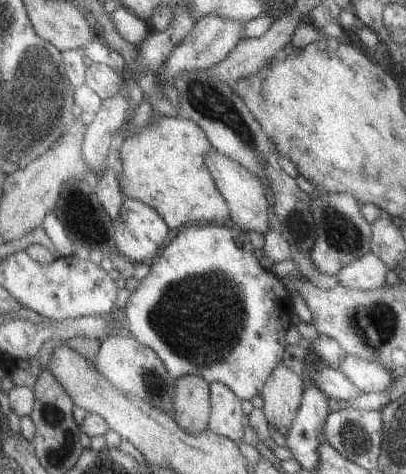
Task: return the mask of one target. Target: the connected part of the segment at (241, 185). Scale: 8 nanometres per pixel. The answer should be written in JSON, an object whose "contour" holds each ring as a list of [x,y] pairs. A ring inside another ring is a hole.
{"contour":[[[212,148],[206,155],[204,155],[204,165],[207,166],[209,172],[212,174],[215,186],[226,200],[229,211],[228,222],[236,224],[238,227],[257,231],[258,233],[266,233],[270,228],[268,223],[268,199],[266,199],[267,189],[262,180],[259,180],[257,175],[249,172],[241,163],[231,160],[217,149]]]}

